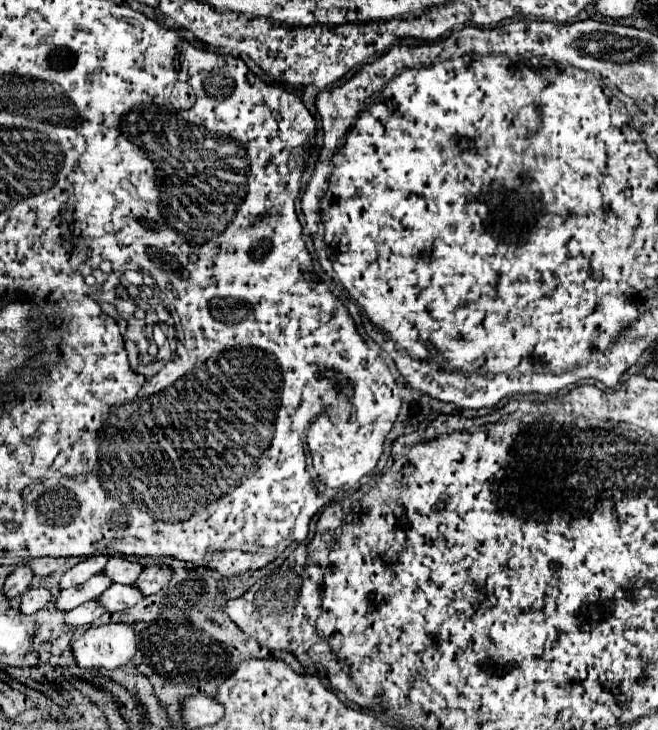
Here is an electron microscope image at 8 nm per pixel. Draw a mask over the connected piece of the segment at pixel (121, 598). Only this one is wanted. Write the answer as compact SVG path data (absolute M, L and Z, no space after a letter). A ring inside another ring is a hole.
M112 585L110 589L106 589L98 601L102 605L106 605L106 611L108 613L118 613L118 611L124 611L136 603L140 603L144 597L142 593L132 585L132 587L122 587L122 585Z

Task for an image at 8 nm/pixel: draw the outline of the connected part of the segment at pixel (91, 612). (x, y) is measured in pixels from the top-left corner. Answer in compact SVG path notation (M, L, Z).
M90 601L90 603L84 603L82 607L76 607L74 611L68 611L66 617L64 617L64 623L68 627L72 627L72 629L78 629L78 627L94 623L104 613L106 611L104 611L104 607L98 601Z

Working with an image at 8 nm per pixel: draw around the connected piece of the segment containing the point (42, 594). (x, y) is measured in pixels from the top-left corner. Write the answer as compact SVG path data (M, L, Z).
M28 589L24 595L22 595L22 603L20 603L20 611L24 615L32 615L40 609L44 609L48 603L52 601L52 595L48 589Z

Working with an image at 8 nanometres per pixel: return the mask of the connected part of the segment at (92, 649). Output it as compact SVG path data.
M100 625L90 627L78 639L70 641L74 661L82 669L116 669L126 665L136 651L134 627Z

